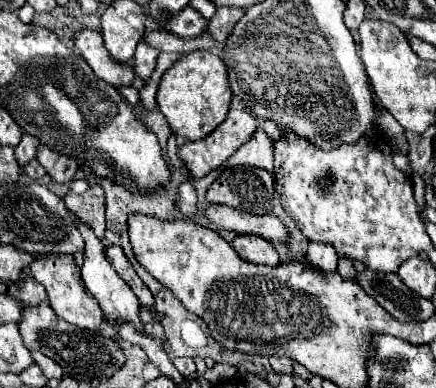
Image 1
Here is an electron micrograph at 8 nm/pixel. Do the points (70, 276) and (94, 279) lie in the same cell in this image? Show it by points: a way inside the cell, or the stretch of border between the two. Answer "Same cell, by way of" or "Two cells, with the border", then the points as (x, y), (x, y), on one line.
Two cells, with the border (81, 268), (81, 277), (84, 281), (85, 289), (88, 289), (88, 292), (98, 301), (106, 322)

